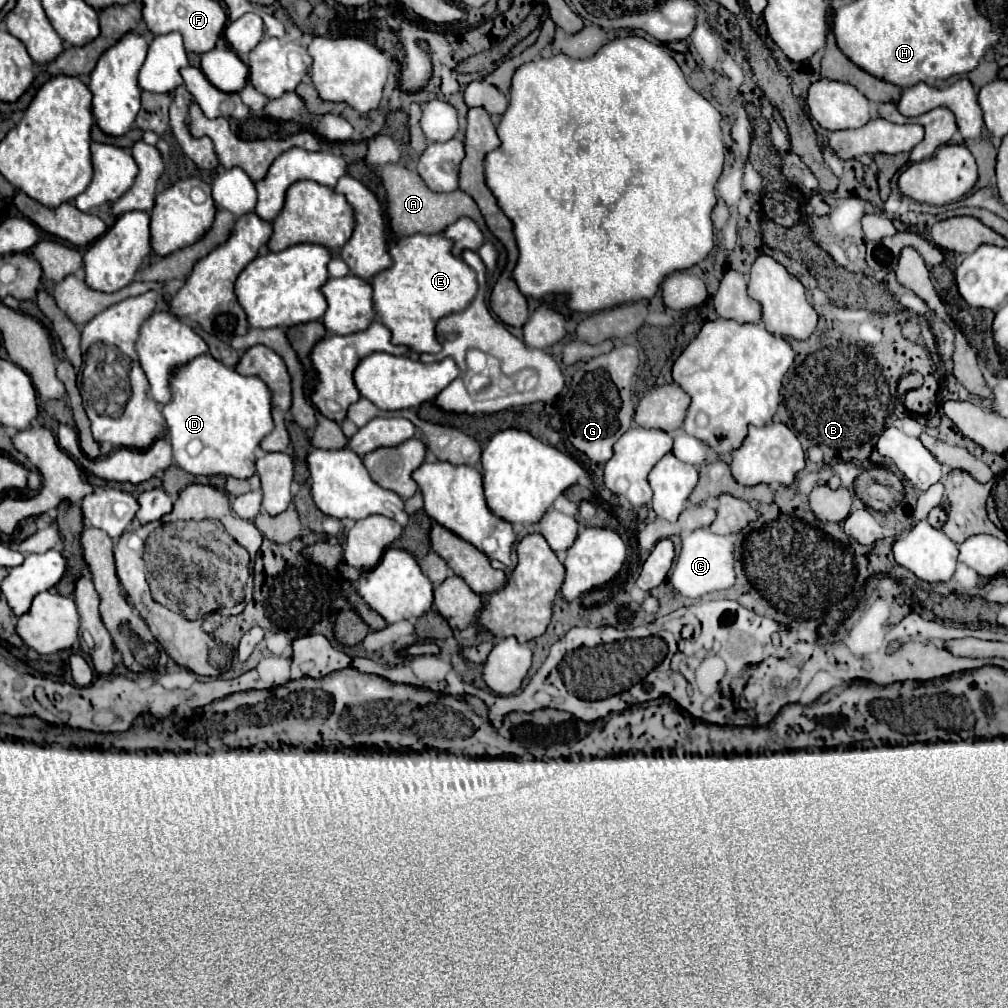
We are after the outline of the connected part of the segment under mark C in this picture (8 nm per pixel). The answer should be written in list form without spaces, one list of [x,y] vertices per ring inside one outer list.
[[[696,529],[692,533],[682,535],[682,551],[674,569],[670,571],[672,587],[690,599],[698,599],[706,593],[728,589],[736,583],[736,557],[734,557],[734,543],[728,537],[716,535],[708,529]]]

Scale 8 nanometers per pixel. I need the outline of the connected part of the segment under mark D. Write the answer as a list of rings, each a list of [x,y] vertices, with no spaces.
[[[210,353],[172,371],[172,399],[162,405],[162,415],[172,443],[174,461],[192,475],[230,475],[248,479],[256,473],[254,451],[274,429],[272,393],[260,377],[240,375]]]

